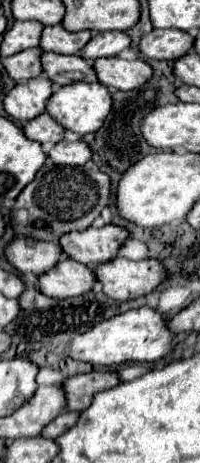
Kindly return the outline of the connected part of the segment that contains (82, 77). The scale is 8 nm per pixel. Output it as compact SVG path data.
M44 53L40 55L40 61L44 75L54 83L54 87L64 87L76 81L96 83L96 73L92 71L92 65L80 59L80 55Z

